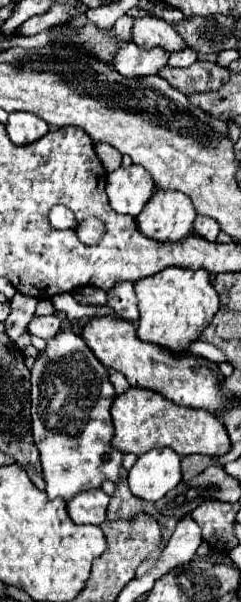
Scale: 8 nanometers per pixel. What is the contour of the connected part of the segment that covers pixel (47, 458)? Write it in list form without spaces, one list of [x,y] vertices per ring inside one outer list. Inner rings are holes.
[[[69,329],[57,333],[57,337],[47,341],[45,351],[37,357],[31,369],[31,419],[33,419],[33,437],[41,455],[41,469],[45,479],[45,493],[49,499],[61,497],[69,501],[81,491],[99,489],[103,481],[119,481],[123,453],[111,445],[113,423],[111,423],[111,405],[115,399],[113,383],[109,381],[107,369],[93,357],[91,349]]]

